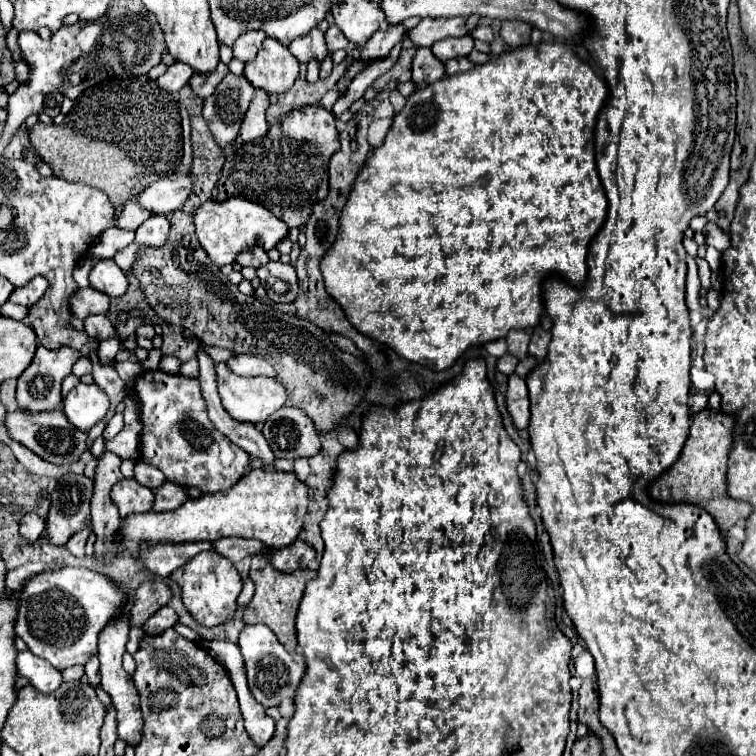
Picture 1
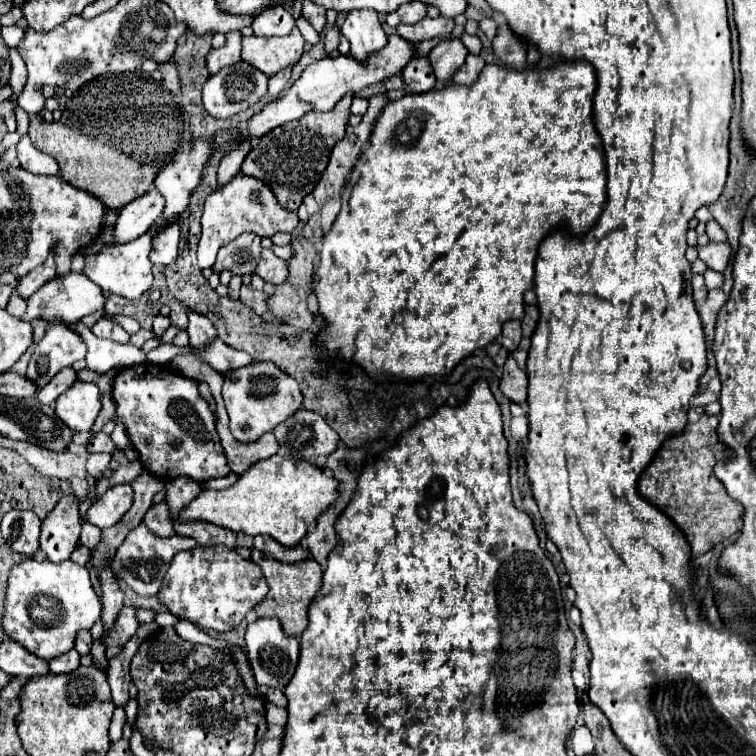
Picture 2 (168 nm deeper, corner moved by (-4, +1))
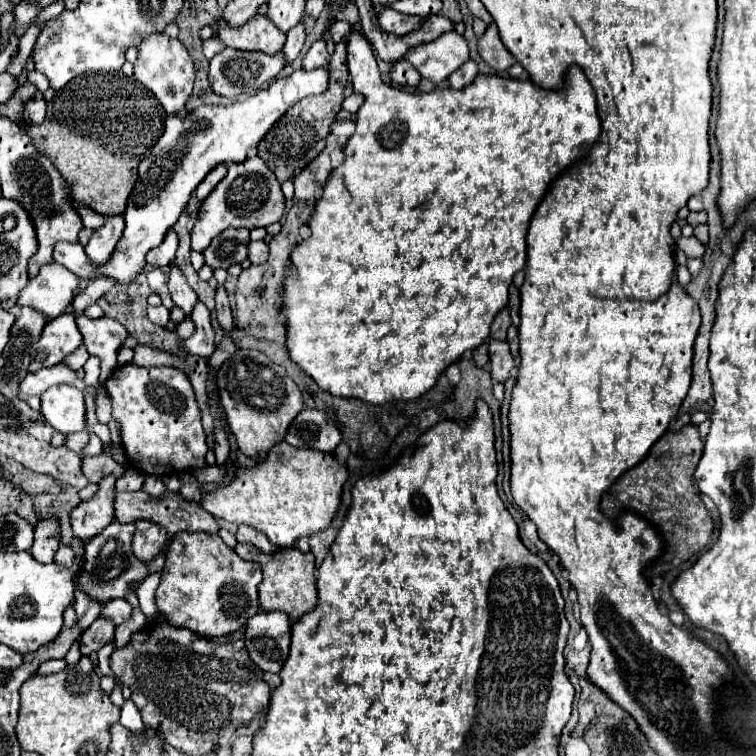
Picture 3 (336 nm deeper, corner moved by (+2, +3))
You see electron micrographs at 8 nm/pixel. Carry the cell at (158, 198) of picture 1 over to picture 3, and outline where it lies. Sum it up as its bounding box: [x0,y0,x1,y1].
[85,216,125,266]

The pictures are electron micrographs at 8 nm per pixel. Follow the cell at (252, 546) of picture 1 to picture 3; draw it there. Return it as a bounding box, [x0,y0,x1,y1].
[115,490,219,536]

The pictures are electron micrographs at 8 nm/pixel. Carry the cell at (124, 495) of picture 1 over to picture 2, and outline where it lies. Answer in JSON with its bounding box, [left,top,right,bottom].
[87,486,133,528]

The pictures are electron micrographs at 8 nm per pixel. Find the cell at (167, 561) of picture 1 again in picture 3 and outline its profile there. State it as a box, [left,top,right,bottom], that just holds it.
[75,522,165,604]

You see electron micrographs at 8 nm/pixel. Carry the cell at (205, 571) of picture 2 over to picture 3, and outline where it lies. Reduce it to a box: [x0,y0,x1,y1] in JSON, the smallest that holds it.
[155,530,261,638]

